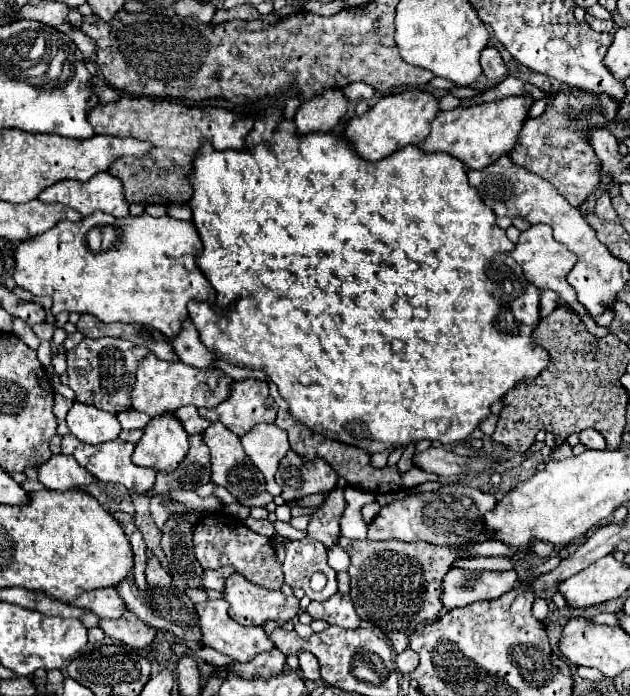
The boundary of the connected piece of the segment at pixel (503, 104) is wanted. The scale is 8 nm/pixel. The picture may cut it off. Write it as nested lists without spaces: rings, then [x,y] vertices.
[[[514,96],[490,104],[478,104],[468,108],[454,108],[448,112],[438,112],[432,120],[432,132],[428,140],[422,144],[426,154],[430,152],[448,152],[450,156],[462,160],[470,170],[482,170],[490,166],[494,160],[506,156],[516,140],[518,132],[530,110],[530,96]]]

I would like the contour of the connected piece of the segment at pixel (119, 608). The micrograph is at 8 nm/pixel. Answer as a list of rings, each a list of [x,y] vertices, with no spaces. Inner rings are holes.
[[[114,588],[84,592],[72,604],[96,612],[100,618],[122,618],[122,614],[126,612],[126,606],[122,604],[122,598],[118,596],[118,590],[114,590]]]

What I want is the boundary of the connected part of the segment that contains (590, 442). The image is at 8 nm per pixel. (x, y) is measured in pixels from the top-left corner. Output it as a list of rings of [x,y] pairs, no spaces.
[[[586,428],[580,432],[580,442],[586,446],[586,448],[594,448],[594,450],[604,450],[606,448],[606,440],[604,436],[594,430],[594,428]]]

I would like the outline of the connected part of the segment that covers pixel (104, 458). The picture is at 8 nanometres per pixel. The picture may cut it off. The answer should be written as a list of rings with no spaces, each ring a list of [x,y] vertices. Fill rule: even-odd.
[[[66,434],[62,438],[62,454],[74,456],[76,462],[82,468],[86,468],[90,474],[94,474],[98,480],[122,484],[128,490],[134,490],[136,494],[144,494],[154,486],[156,472],[152,468],[138,468],[136,464],[132,464],[132,460],[130,460],[132,450],[134,450],[134,444],[122,442],[122,440],[112,440],[112,442],[102,442],[102,444],[96,444],[96,446],[88,446],[88,444],[82,444],[74,434]]]

